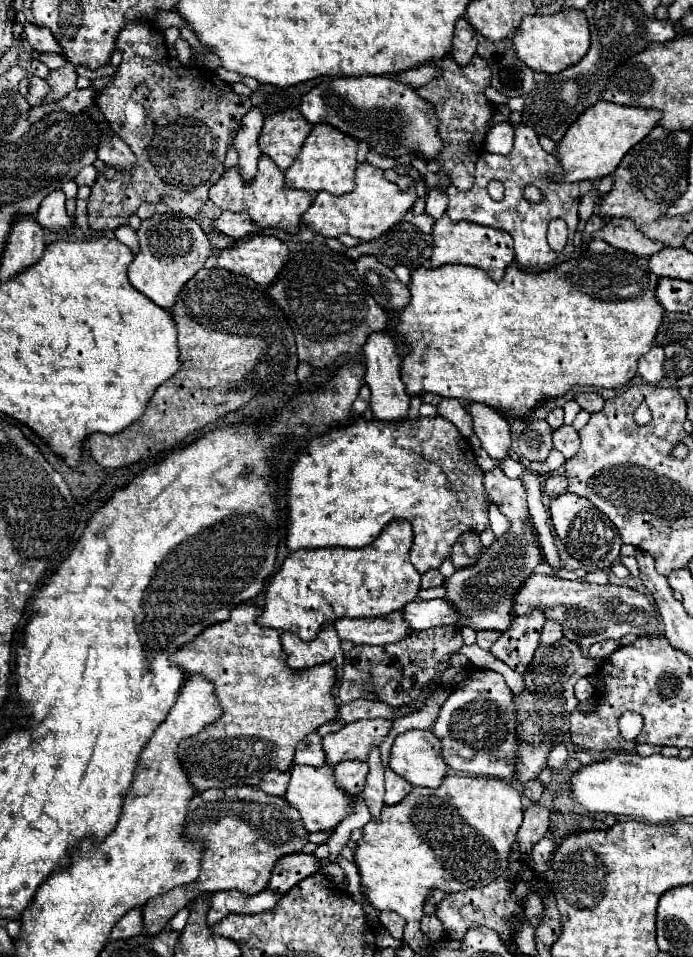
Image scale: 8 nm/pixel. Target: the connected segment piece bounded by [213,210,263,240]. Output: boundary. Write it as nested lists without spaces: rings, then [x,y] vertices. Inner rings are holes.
[[[245,210],[243,212],[223,212],[213,228],[235,240],[243,240],[245,236],[259,234],[263,230],[263,228],[253,226],[253,222]]]

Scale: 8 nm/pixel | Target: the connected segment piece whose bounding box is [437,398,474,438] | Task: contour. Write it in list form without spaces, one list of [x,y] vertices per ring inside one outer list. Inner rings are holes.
[[[443,398],[441,404],[437,406],[437,410],[439,410],[439,414],[443,418],[447,418],[447,420],[452,422],[455,428],[459,430],[459,433],[465,436],[465,438],[474,433],[471,430],[471,414],[467,414],[465,406],[459,400],[455,400],[455,398]]]

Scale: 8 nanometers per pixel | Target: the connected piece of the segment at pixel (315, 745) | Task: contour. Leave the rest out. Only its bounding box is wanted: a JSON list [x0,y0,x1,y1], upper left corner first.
[293,734,325,766]

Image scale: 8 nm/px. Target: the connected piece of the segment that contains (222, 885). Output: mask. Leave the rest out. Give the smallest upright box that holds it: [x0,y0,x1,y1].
[143,786,307,936]

